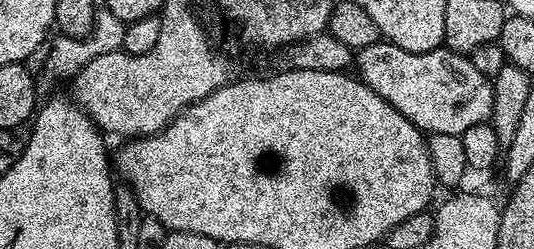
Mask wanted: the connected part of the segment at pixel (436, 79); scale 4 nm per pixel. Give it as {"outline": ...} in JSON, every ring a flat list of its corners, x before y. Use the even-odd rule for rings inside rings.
{"outline":[[378,40,367,48,356,51,355,74,371,92,383,96,395,112,403,112,411,124,415,124,426,135,453,134,460,136,467,128,475,128,475,124,489,122,493,116,493,83,490,75,481,74,472,64,469,56,457,54,448,48,431,52,407,52,395,44]]}

